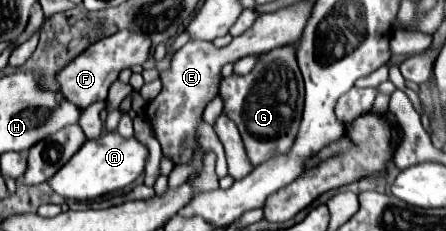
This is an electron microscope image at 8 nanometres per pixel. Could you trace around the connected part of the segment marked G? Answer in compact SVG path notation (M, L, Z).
M293 44L261 54L257 66L245 76L231 74L229 78L223 78L219 84L219 94L225 102L223 112L235 120L241 132L247 158L253 168L289 152L297 138L305 98L303 78L295 60Z

